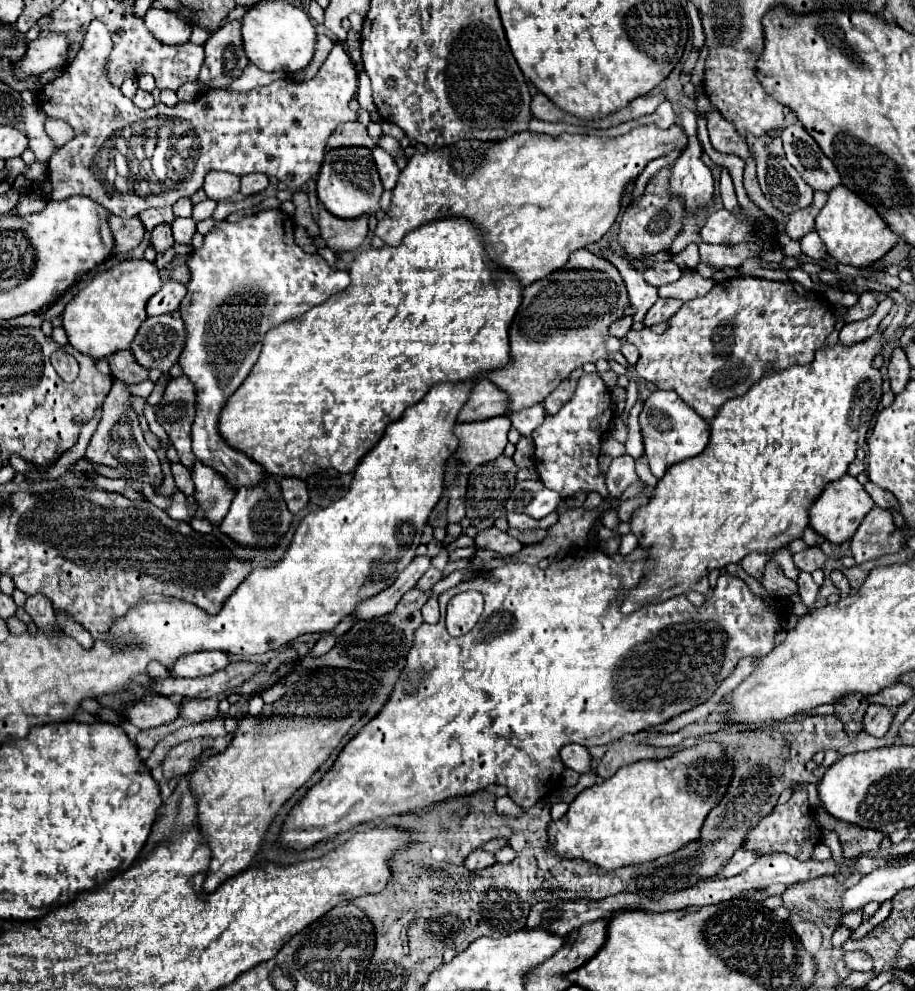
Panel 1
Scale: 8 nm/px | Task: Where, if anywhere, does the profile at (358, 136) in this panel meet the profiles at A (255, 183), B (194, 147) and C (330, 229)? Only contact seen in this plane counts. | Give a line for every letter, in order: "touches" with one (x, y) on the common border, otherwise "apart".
A: apart
B: touches (335, 129)
C: apart

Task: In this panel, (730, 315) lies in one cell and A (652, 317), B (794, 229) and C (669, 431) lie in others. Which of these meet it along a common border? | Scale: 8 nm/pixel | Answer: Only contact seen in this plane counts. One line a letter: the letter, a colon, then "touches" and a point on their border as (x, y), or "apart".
A: touches (675, 311)
B: apart
C: touches (683, 401)

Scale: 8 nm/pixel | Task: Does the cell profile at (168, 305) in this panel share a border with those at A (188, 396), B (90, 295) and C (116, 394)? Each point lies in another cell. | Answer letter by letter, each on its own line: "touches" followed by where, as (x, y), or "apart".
A: apart
B: touches (150, 298)
C: apart

